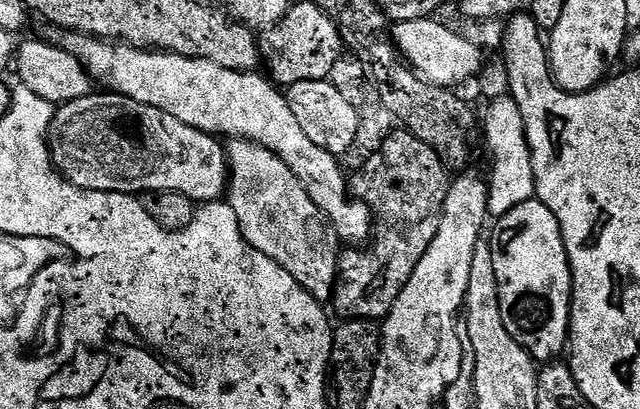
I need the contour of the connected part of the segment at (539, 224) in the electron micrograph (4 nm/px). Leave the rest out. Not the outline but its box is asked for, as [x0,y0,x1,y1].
[491,200,571,364]

